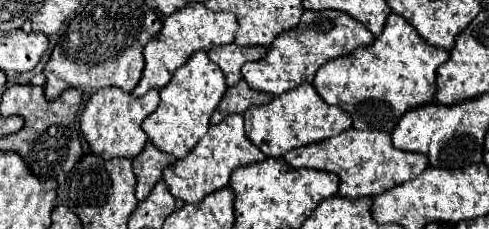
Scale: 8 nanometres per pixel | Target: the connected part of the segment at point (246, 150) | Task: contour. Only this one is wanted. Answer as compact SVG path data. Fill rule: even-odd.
M230 115L224 117L222 123L212 125L208 133L200 139L200 143L184 159L178 159L174 165L168 165L162 173L162 181L168 185L170 193L176 199L182 199L184 203L200 203L206 195L226 187L234 169L264 159L266 155L252 141L248 141L242 115Z

